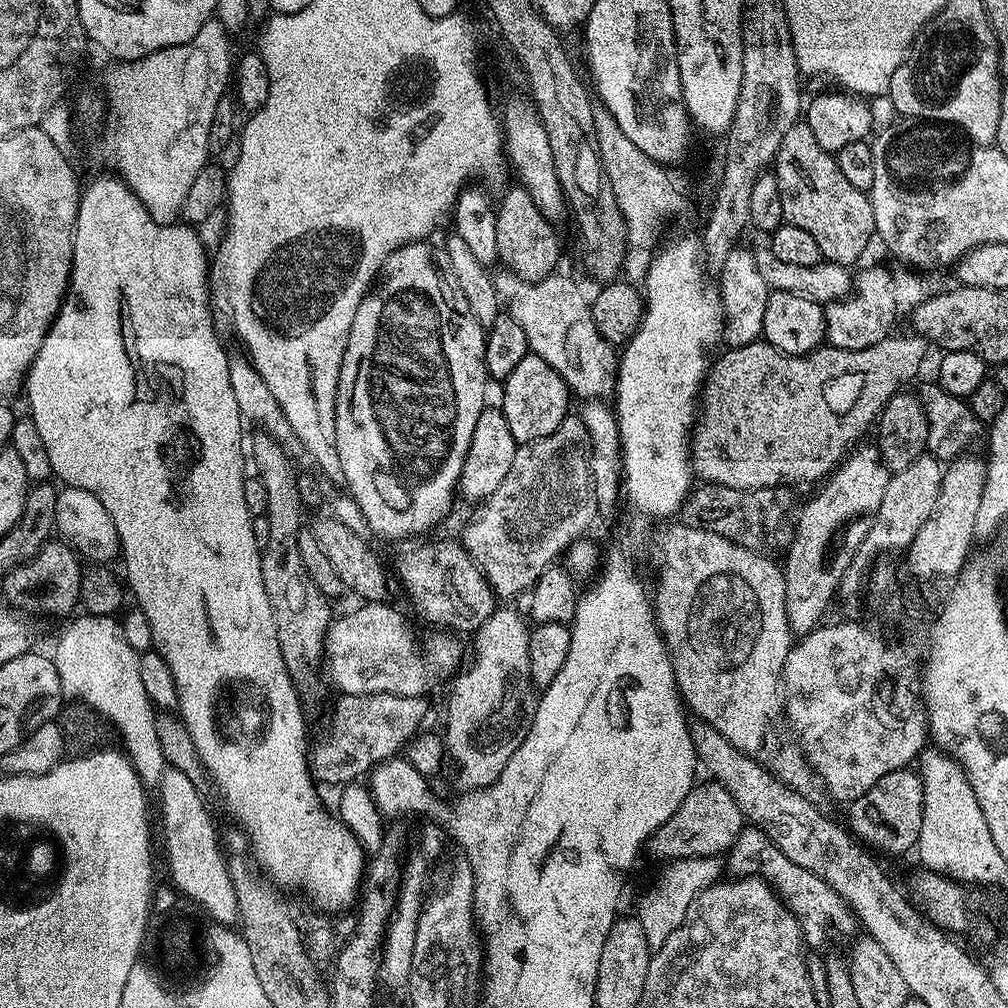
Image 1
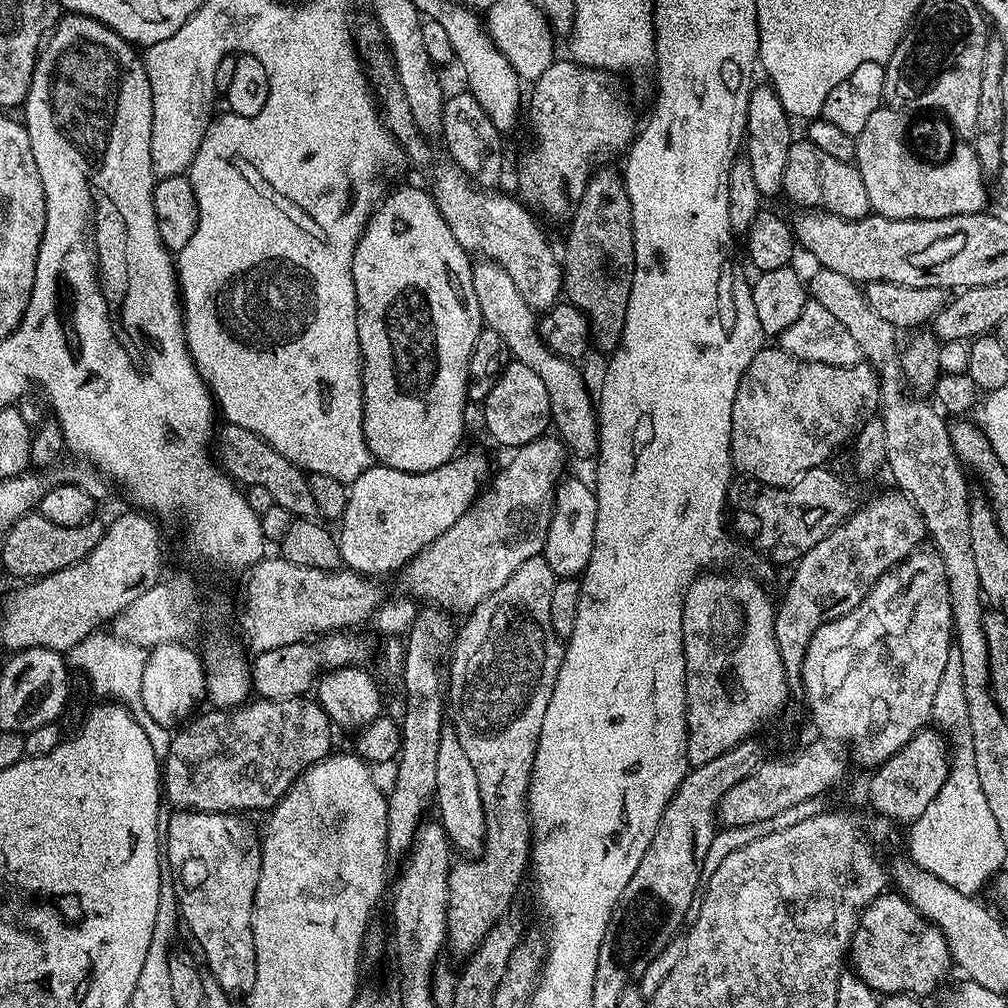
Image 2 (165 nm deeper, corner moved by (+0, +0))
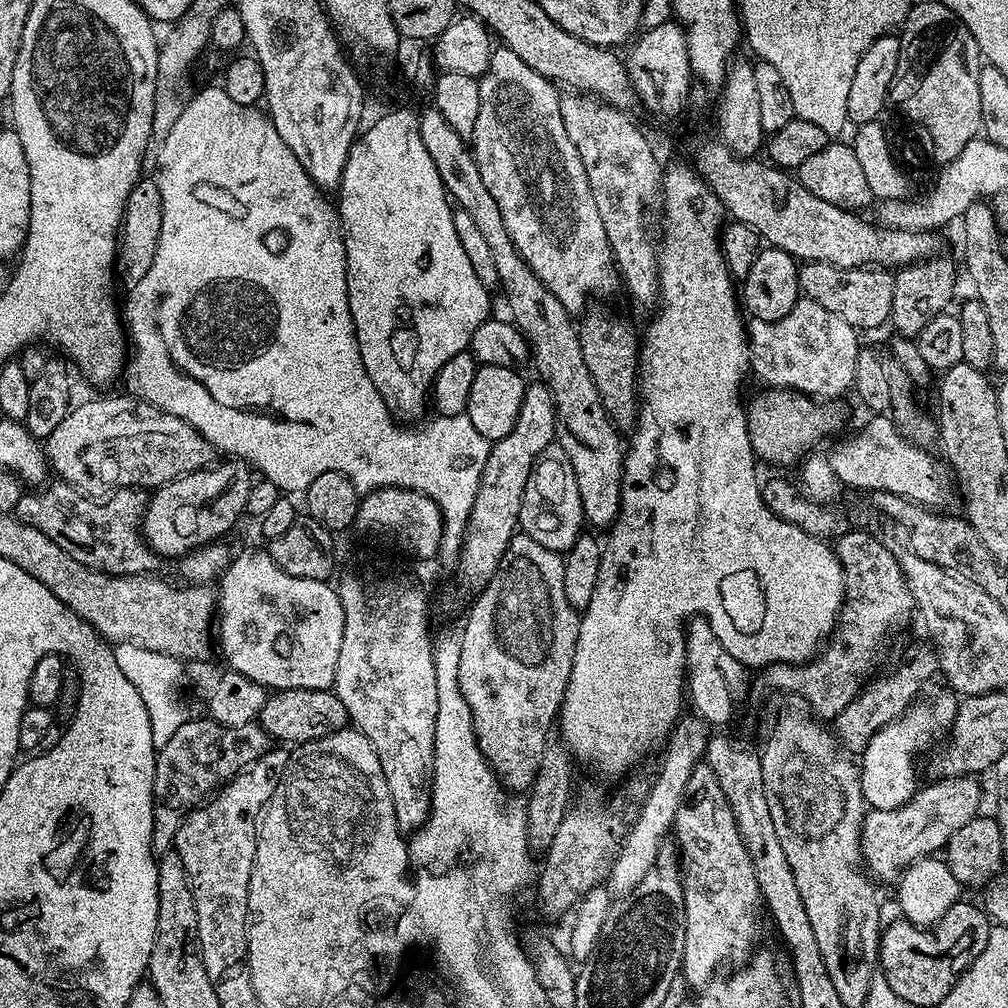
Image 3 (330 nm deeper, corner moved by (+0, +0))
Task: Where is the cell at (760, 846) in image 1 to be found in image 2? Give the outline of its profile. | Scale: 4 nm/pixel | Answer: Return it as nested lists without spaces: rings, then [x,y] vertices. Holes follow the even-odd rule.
[[[886,890],[878,899],[864,907],[856,932],[852,936],[850,968],[858,979],[866,982],[866,986],[873,988],[877,994],[884,996],[907,994],[917,998],[928,998],[928,995],[943,982],[948,968],[952,967],[952,955],[948,943],[938,930],[938,926],[934,926],[925,916],[918,914],[912,903],[905,900],[899,892]]]

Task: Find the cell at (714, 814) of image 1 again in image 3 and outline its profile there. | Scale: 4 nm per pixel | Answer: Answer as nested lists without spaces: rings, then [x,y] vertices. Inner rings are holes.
[[[927,647],[914,649],[893,672],[886,673],[876,681],[873,679],[859,696],[852,699],[850,706],[846,706],[846,710],[842,710],[842,714],[836,716],[834,735],[845,753],[863,753],[870,738],[874,738],[878,730],[899,720],[909,708],[917,703],[916,695],[927,686],[928,679],[932,675],[935,677],[940,671],[940,660],[936,656],[935,647]]]

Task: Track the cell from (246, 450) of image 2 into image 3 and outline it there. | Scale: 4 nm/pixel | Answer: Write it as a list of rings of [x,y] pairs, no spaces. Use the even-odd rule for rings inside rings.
[[[131,394],[104,396],[101,400],[78,403],[62,418],[62,423],[46,441],[46,459],[51,471],[56,472],[63,483],[77,488],[89,498],[104,498],[117,488],[143,488],[155,490],[182,478],[191,472],[209,467],[218,453],[194,426],[184,423],[176,416],[166,414],[158,406],[146,403]]]

